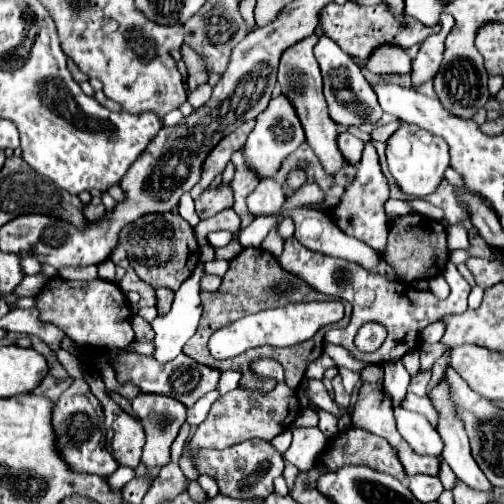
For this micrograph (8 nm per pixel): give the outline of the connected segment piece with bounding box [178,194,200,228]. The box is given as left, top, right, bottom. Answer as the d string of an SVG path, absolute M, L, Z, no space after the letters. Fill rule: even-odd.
M184 194L184 196L181 196L178 213L184 218L184 220L186 220L186 222L192 224L192 228L198 226L200 218L198 218L198 214L196 214L196 210L194 210L194 200L192 200L190 194Z

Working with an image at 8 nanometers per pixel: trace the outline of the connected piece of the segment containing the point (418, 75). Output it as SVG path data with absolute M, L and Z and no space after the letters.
M450 14L440 16L440 32L428 36L418 50L416 60L412 62L412 88L418 88L426 80L432 80L434 74L438 72L438 66L442 62L442 52L444 52L444 40L448 32L454 26L454 18Z

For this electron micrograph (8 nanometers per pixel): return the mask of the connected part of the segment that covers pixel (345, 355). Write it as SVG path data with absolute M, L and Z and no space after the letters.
M325 344L324 352L332 356L337 367L345 367L351 371L360 373L363 368L370 366L369 363L355 359L350 351L344 349L342 346Z

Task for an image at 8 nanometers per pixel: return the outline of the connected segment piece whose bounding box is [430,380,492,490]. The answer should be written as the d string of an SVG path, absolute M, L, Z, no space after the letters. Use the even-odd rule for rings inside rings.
M442 380L434 386L430 400L440 414L438 432L444 440L442 458L450 464L456 478L462 480L466 486L474 490L492 490L492 484L488 482L488 478L484 476L484 472L478 468L470 454L470 442L464 432L464 424L456 418L454 402L450 400L448 388L446 384L442 384Z

